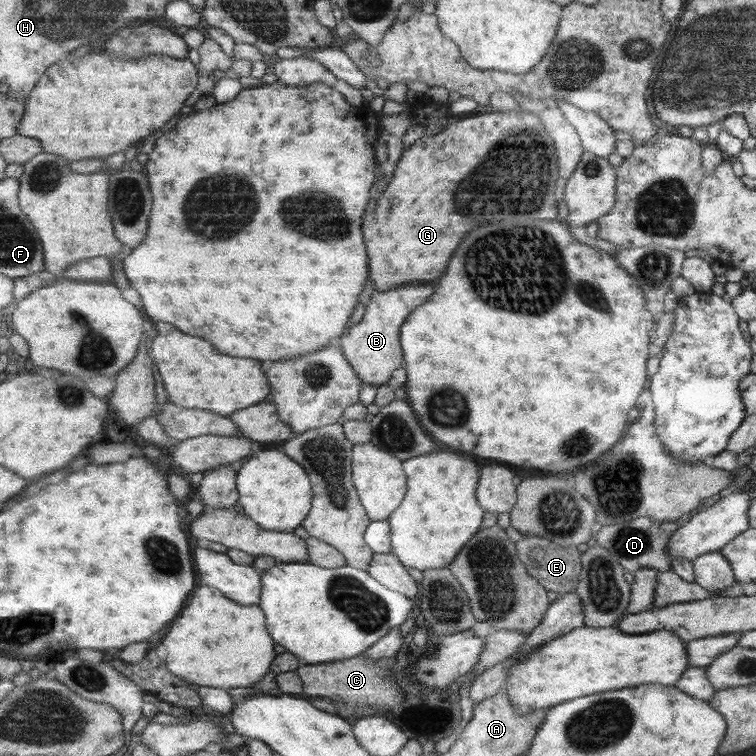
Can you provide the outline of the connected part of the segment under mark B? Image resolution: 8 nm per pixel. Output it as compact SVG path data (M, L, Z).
M437 282L411 283L390 291L374 291L363 320L344 334L339 345L342 346L347 360L354 366L360 380L376 387L388 384L395 370L405 366L402 349L402 326L409 314L433 296Z

